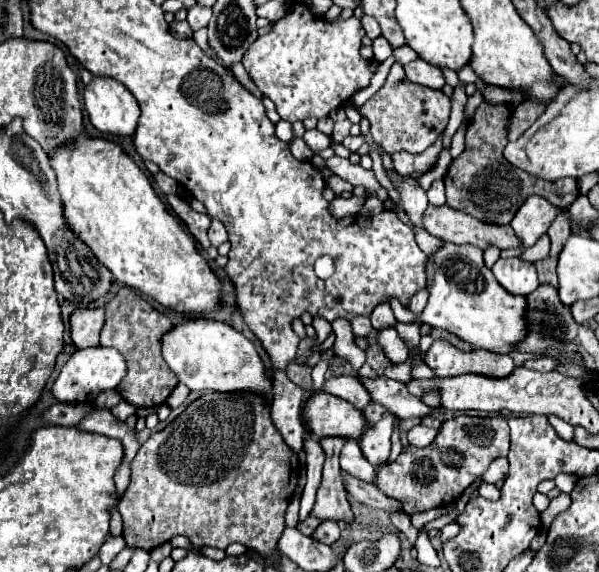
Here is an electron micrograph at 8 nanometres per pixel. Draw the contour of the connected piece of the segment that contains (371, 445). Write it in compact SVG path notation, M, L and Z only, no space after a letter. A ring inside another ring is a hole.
M384 413L384 417L374 427L370 427L364 433L364 437L360 439L362 453L372 465L384 463L388 459L388 455L390 455L390 437L392 437L394 427L396 427L398 421L400 419L394 413Z

